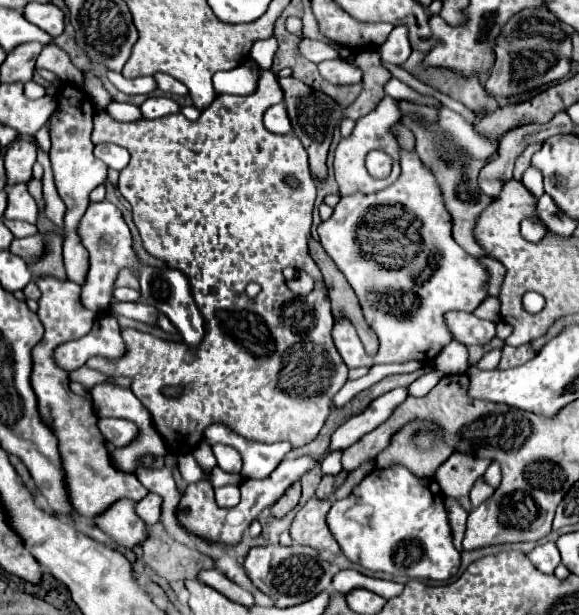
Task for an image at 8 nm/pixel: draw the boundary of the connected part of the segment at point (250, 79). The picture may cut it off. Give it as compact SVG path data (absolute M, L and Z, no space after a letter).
M247 62L247 64L233 68L233 70L215 73L212 81L217 95L247 96L249 92L255 90L257 68L253 68L253 62Z

